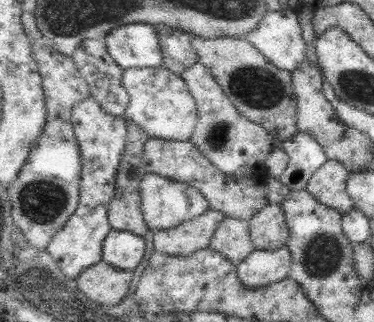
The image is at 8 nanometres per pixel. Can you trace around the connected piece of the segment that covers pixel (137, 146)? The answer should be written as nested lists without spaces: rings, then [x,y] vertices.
[[[128,120],[127,126],[129,127],[129,143],[117,174],[117,193],[109,206],[109,222],[115,230],[126,230],[143,237],[150,230],[141,208],[141,184],[143,177],[148,173],[145,165],[145,144],[150,140],[151,136],[133,120]]]

